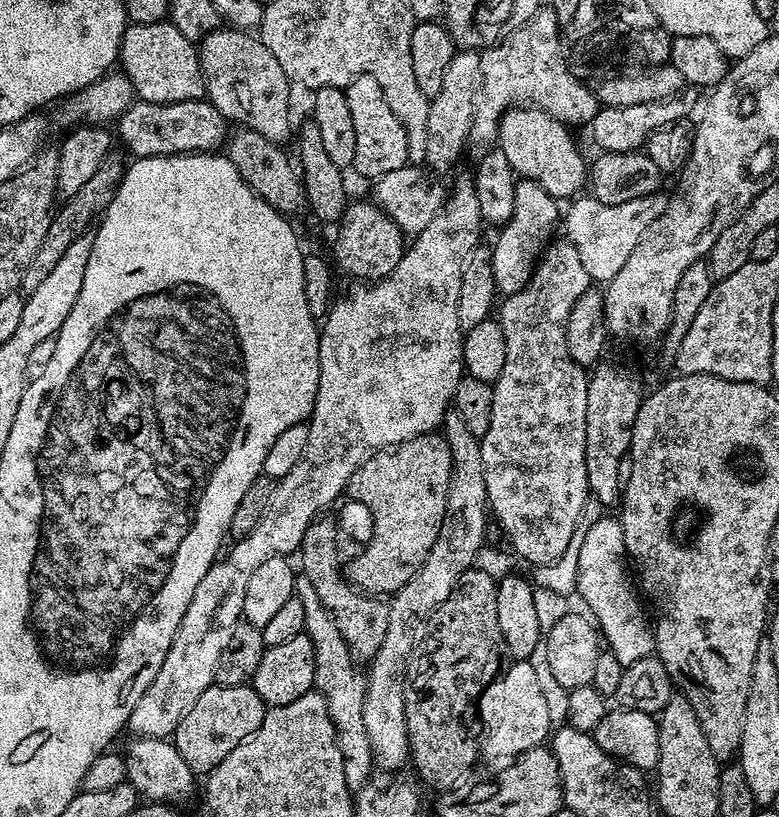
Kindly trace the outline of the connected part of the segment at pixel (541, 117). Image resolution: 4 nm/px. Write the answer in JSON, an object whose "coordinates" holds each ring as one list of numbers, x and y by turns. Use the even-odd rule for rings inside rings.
{"coordinates":[[517,106,500,121,498,151,506,154,506,162,510,162,517,177,538,182,538,186,542,186,546,194,550,194,558,202,564,202,575,197,581,191,580,187,585,187,589,169,568,132,571,132,569,125,555,120,541,108]]}

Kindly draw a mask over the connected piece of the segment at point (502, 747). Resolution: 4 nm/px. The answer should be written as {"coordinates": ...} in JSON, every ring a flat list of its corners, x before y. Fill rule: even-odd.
{"coordinates":[[517,660,509,665,484,687,480,696,483,759,485,756,488,760,507,762,521,756,526,750,543,745,554,728,532,661]]}

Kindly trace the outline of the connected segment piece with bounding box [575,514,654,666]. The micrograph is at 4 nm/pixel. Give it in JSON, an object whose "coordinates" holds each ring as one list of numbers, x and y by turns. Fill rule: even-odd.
{"coordinates":[[612,514,604,515,608,516,594,521,585,530,580,549,578,549,579,544,575,549,575,552,577,551,576,588,580,591,581,598,584,599,585,606,583,607,598,625,603,643,615,654,618,662,627,666,638,662,638,658,653,655,654,628,650,623,649,613,630,579,630,568,626,563,622,526,619,519],[628,576,630,581,628,581]]}

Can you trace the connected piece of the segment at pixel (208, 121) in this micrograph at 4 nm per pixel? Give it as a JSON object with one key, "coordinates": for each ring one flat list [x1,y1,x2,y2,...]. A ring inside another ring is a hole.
{"coordinates":[[206,98,169,104,137,99,120,115,114,132,119,143,120,140,124,143,129,157,186,156,194,152,215,153,223,149,230,135,230,124]]}

